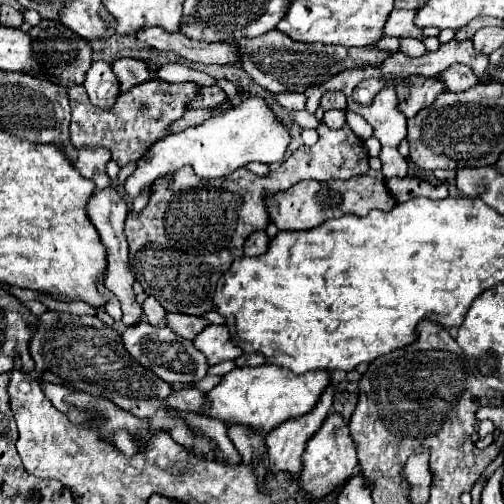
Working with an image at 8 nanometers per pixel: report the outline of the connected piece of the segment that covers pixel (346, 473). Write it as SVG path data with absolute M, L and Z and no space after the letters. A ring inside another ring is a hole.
M339 414L327 416L321 430L313 434L307 442L307 450L303 454L303 472L299 476L299 488L307 500L321 500L331 494L337 486L343 486L357 472L357 450L351 440L349 428Z

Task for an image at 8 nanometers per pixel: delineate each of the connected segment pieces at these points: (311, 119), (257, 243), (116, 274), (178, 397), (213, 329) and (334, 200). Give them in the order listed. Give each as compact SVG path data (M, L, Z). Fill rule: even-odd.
M305 110L293 112L293 120L295 120L301 128L313 128L313 130L317 130L317 126L319 126L319 120L317 120L313 114L305 112Z
M259 230L259 232L253 232L247 240L245 240L245 256L261 256L263 252L267 252L269 248L269 236Z
M111 184L109 188L105 190L97 190L89 204L87 204L87 214L93 222L93 226L97 228L105 248L107 248L107 276L105 276L105 288L111 290L115 294L115 298L121 302L121 310L123 310L123 324L125 326L135 326L137 322L141 322L143 318L143 308L141 304L135 300L135 292L133 292L133 272L129 268L129 252L127 252L127 240L125 240L125 234L123 234L123 222L125 222L125 216L127 216L129 208L127 208L127 202L123 200L121 192Z
M191 388L191 390L177 390L167 404L175 410L183 410L183 412L195 412L195 414L203 414L203 406L205 406L205 392Z
M211 324L193 340L193 344L197 350L201 350L207 356L209 366L225 362L225 360L235 360L243 354L241 348L235 348L229 328L225 328L225 326ZM225 356L233 356L233 358L225 358Z
M361 174L349 180L329 180L329 182L303 180L291 186L289 190L277 192L277 196L271 194L267 198L267 210L269 210L271 222L279 230L311 230L331 218L341 218L345 214L367 216L369 204L371 204L371 210L373 208L391 210L397 204L395 198L389 194L389 190L385 190L385 182L369 174Z

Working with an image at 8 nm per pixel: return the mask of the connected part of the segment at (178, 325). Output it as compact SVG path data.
M167 314L167 324L173 332L177 332L181 338L187 338L187 340L193 340L197 332L209 326L209 322L203 320L201 316L185 316L185 314Z

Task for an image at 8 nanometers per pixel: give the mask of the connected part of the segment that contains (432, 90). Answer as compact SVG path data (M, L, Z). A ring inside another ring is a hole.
M411 76L407 80L399 80L395 88L399 98L399 110L407 118L413 118L419 110L431 106L437 94L443 92L443 84L439 80L425 76Z

